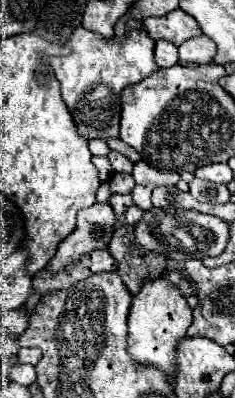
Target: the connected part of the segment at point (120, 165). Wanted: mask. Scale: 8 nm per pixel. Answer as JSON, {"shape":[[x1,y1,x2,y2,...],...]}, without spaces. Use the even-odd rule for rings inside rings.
{"shape":[[110,150,108,160,110,160,110,164,112,164,114,172,132,172,132,166,134,166,134,164,132,164,132,162,130,162,126,156,122,156,120,152]]}

